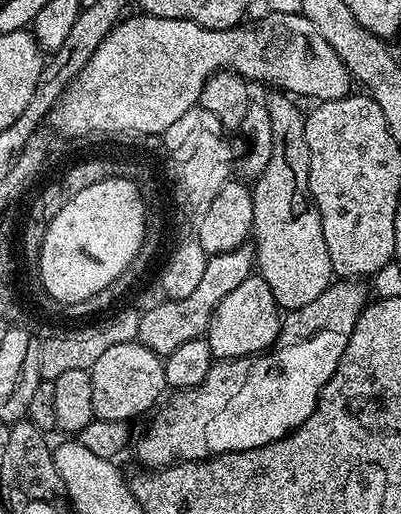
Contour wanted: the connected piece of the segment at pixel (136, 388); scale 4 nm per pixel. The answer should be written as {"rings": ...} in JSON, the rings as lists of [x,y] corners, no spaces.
{"rings":[[[139,341],[111,345],[111,349],[100,355],[88,373],[91,377],[91,409],[96,418],[107,421],[124,423],[134,421],[140,415],[148,416],[167,391],[162,356]]]}

